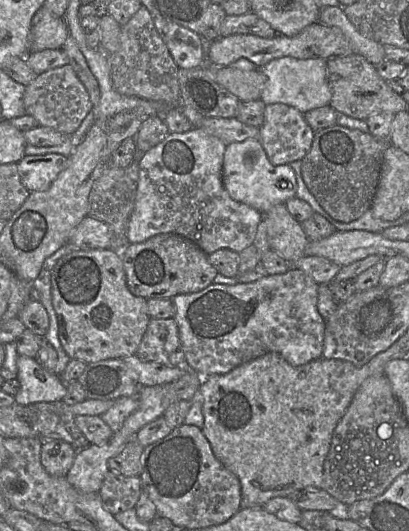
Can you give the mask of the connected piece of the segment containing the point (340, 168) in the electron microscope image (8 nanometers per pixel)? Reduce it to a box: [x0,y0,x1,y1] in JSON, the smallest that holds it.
[301,124,390,223]

